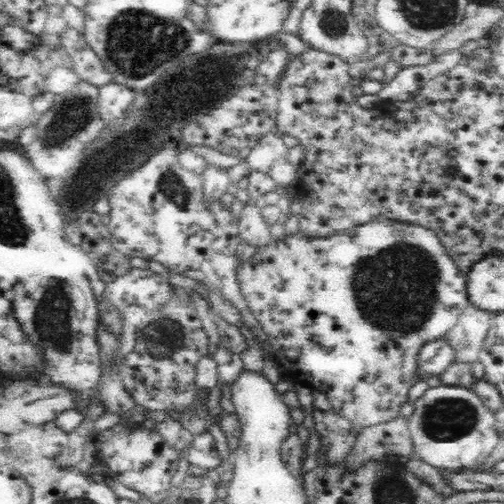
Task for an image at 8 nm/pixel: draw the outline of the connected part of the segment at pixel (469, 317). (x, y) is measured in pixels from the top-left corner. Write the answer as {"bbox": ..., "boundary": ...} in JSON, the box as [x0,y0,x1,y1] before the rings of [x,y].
{"bbox":[447,303,496,367],"boundary":[[[473,303],[468,304],[463,311],[447,336],[452,347],[457,350],[457,360],[473,363],[477,367],[484,340],[489,334],[491,318],[496,313],[484,310]]]}

